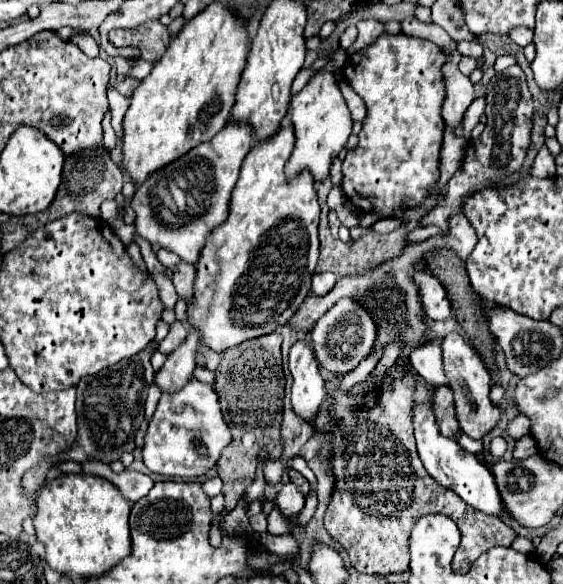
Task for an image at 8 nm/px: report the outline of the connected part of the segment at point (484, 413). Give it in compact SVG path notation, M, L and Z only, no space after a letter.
M451 332L443 338L443 366L445 366L445 376L449 378L449 386L455 394L455 414L459 420L461 430L475 438L481 440L497 422L501 416L501 410L491 404L489 400L489 386L491 386L491 376L479 358L479 354L457 334Z

